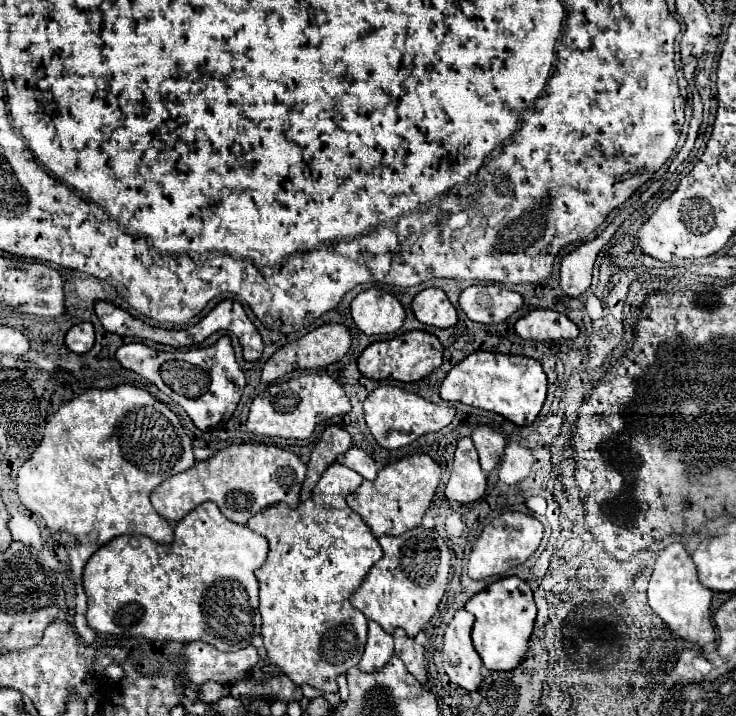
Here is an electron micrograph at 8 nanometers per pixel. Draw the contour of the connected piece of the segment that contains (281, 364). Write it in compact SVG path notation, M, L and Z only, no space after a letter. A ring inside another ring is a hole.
M322 324L316 330L302 336L300 340L290 342L282 346L278 352L274 352L274 356L264 364L262 382L274 382L280 376L294 372L294 370L314 370L314 368L324 368L328 364L334 364L340 358L344 358L344 354L350 350L350 344L352 344L350 332L344 324Z

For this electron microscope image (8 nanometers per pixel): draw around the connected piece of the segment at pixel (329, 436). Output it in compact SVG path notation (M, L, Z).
M328 426L320 438L320 442L314 446L312 454L310 454L310 462L308 462L308 474L306 474L306 480L304 480L304 486L302 486L302 494L300 494L300 500L308 500L314 484L320 480L322 472L336 462L338 454L344 454L348 452L348 448L352 446L352 440L350 440L350 434L340 428L340 426Z

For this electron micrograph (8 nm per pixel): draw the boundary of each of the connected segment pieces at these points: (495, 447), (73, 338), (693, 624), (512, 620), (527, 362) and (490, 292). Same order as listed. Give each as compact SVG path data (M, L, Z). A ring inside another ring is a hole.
M476 426L470 438L478 450L482 470L488 474L490 470L494 470L500 464L500 458L506 446L506 438L488 426Z
M90 322L76 324L66 334L66 346L76 354L86 354L94 346L94 326Z
M672 544L672 548L668 546L658 556L648 584L648 604L680 638L696 644L696 648L702 650L716 640L716 632L710 620L712 592L700 584L692 558L684 550L684 546L678 546L680 544Z
M516 576L504 578L478 592L464 608L476 616L472 642L484 666L496 672L510 672L512 668L518 668L524 662L528 640L536 620L536 604L530 586Z
M478 350L448 372L440 386L440 396L446 402L462 402L474 408L496 412L516 426L528 426L536 420L546 400L546 374L532 358Z
M500 284L470 286L460 294L460 308L470 320L480 324L500 324L522 306L518 292L506 290Z

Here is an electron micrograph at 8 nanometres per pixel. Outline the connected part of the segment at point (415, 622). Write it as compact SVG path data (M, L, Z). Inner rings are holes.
M424 526L408 530L402 536L380 536L378 542L384 556L372 566L362 586L352 594L350 602L368 620L380 624L384 632L392 634L394 628L404 628L406 634L414 638L436 614L446 592L452 560L450 550L436 530L428 530Z

